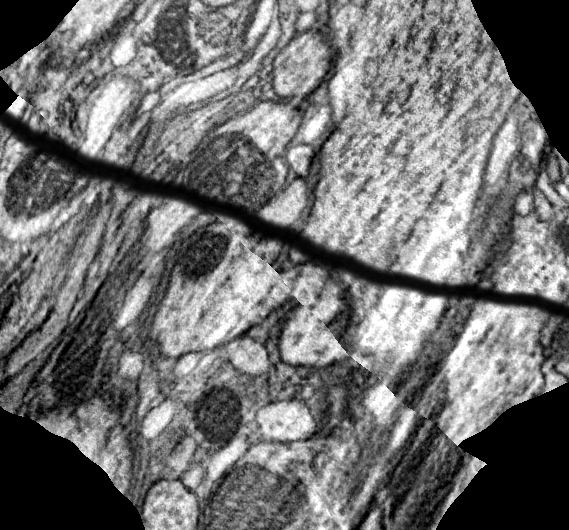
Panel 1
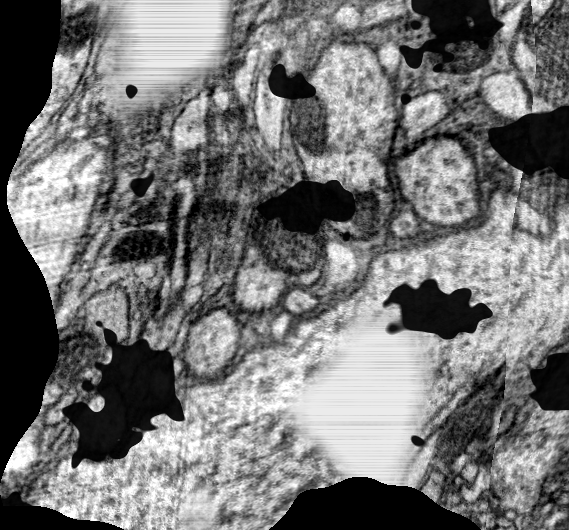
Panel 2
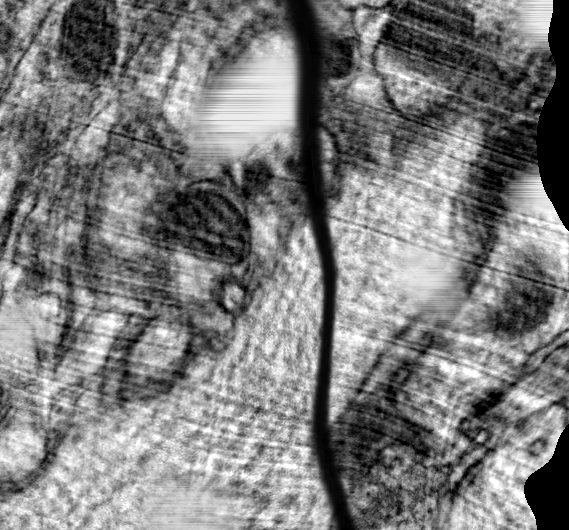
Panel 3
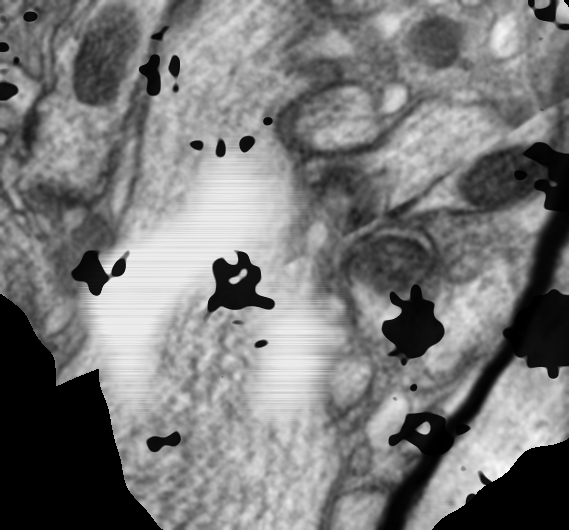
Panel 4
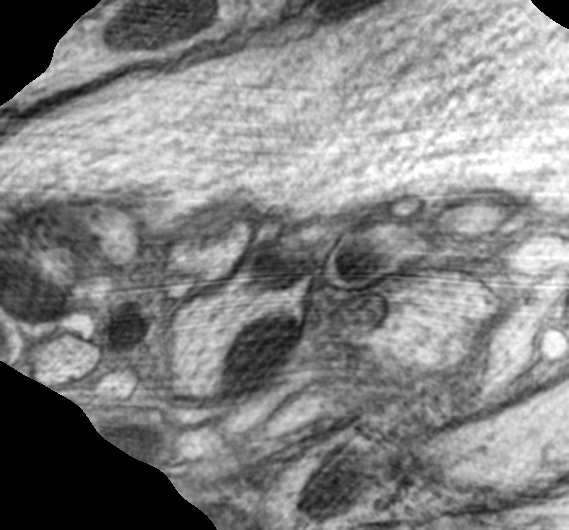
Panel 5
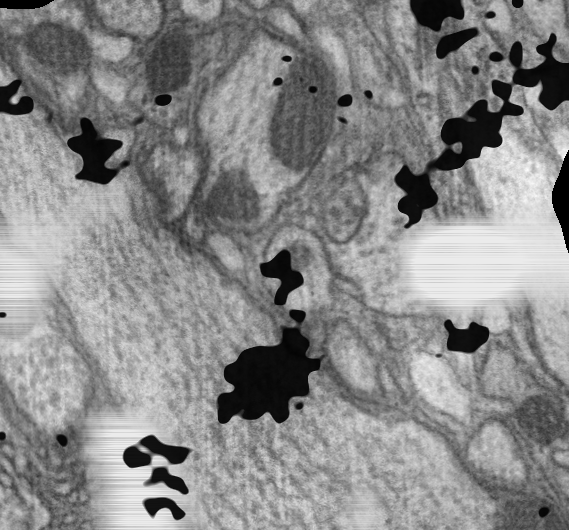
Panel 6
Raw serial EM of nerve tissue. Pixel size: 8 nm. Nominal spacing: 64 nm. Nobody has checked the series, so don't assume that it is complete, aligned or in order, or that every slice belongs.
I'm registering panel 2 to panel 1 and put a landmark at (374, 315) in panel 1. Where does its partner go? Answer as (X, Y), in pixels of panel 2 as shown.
(521, 272)

